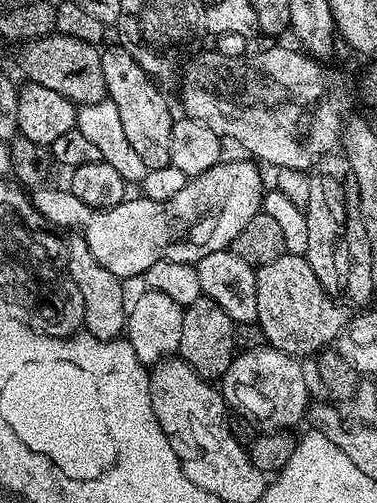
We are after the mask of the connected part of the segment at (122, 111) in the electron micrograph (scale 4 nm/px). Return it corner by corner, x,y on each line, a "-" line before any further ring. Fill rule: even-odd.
114,42
114,45
101,51
101,62
107,97
116,104
124,136
139,153
140,160
146,158
146,154
171,154
171,130
175,115
170,110
167,95
120,42

